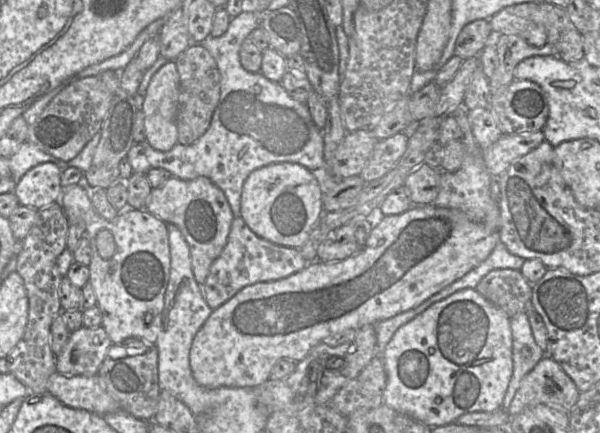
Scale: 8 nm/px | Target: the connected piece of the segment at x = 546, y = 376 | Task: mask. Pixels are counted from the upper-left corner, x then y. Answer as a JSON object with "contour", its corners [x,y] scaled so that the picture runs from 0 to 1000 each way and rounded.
{"contour":[[[908,820],[868,878],[845,952],[857,963],[882,938],[910,933],[948,954],[965,910],[955,878],[922,827]]]}

